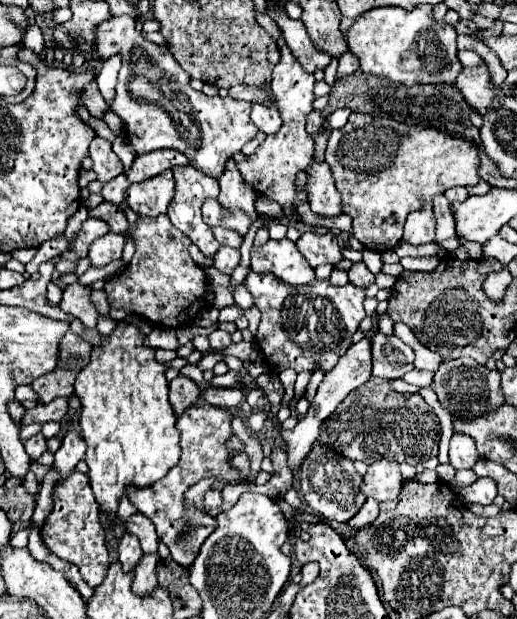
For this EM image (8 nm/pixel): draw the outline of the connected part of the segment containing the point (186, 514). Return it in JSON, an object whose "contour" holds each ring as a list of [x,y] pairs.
{"contour":[[[198,403],[198,407],[190,407],[190,411],[186,411],[186,415],[180,415],[176,421],[176,427],[180,431],[180,447],[182,447],[182,457],[178,465],[170,469],[170,473],[158,483],[152,483],[142,491],[130,491],[128,495],[132,505],[154,523],[160,541],[168,545],[172,559],[182,567],[190,567],[194,563],[198,555],[198,547],[204,543],[206,535],[210,535],[210,531],[214,531],[216,527],[214,517],[206,515],[206,511],[182,503],[184,491],[190,485],[198,483],[202,477],[218,477],[226,483],[238,483],[238,471],[234,471],[230,465],[230,459],[234,455],[226,449],[226,439],[232,435],[230,421],[232,421],[232,413],[226,409],[218,409],[206,403],[204,405]]]}

